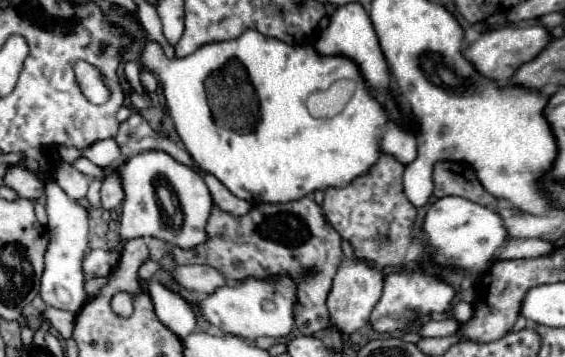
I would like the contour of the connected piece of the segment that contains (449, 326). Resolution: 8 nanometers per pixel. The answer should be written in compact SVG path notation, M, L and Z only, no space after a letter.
M442 319L442 321L426 321L420 327L420 337L448 337L454 335L458 329L458 321L454 319Z

